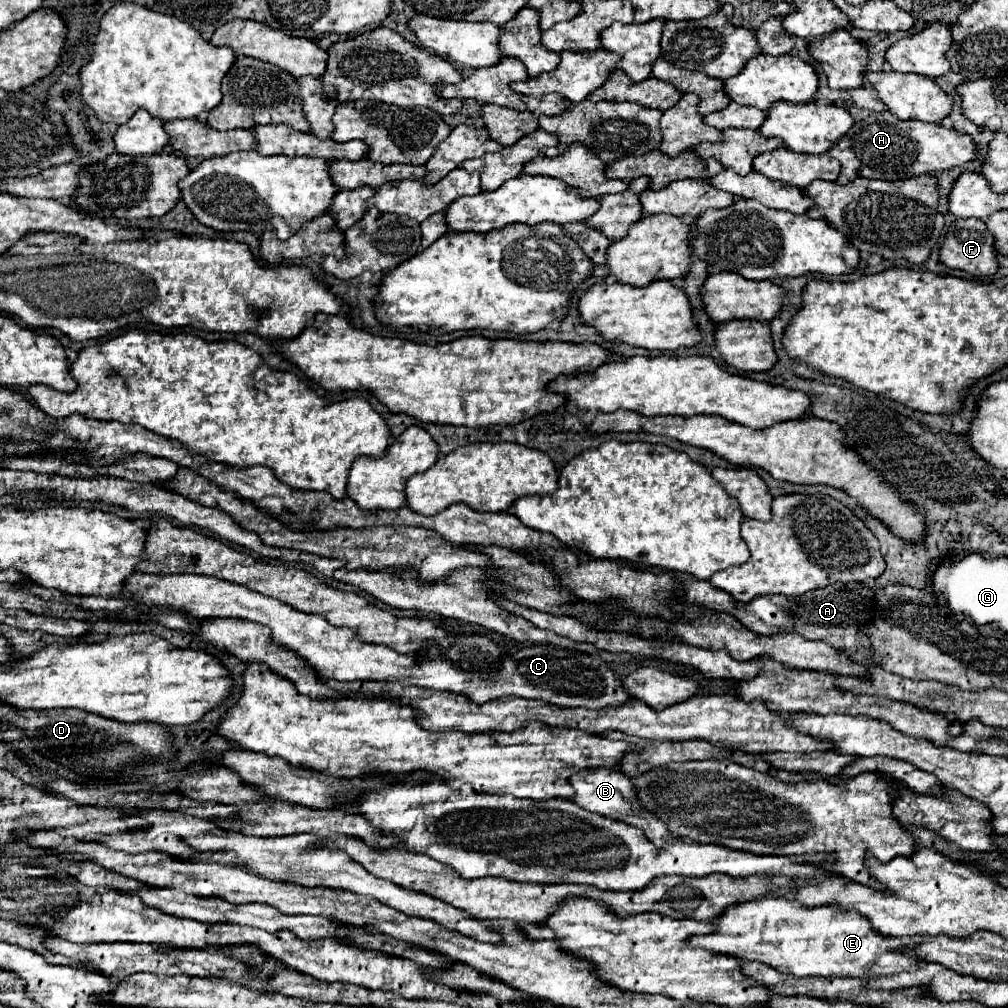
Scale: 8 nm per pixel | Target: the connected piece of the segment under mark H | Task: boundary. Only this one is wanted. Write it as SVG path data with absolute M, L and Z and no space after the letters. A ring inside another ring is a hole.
M883 110L867 116L867 122L855 122L853 128L829 150L831 158L841 162L839 184L855 178L905 180L919 174L945 172L977 158L975 142L967 132L945 128L941 124L925 124L919 120L899 120Z

